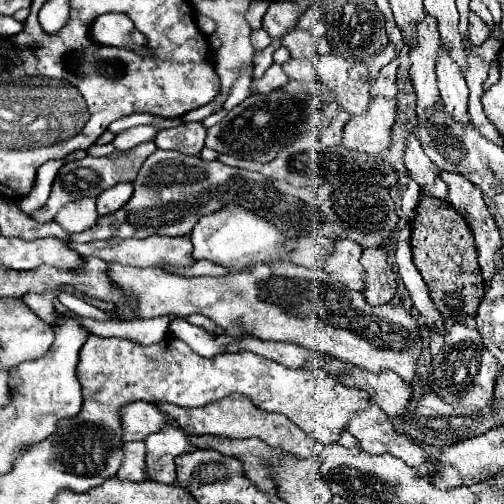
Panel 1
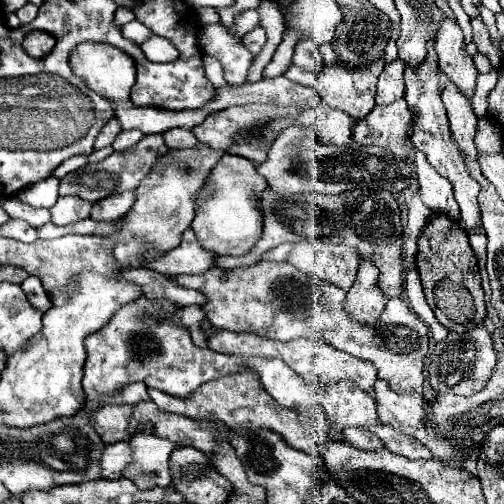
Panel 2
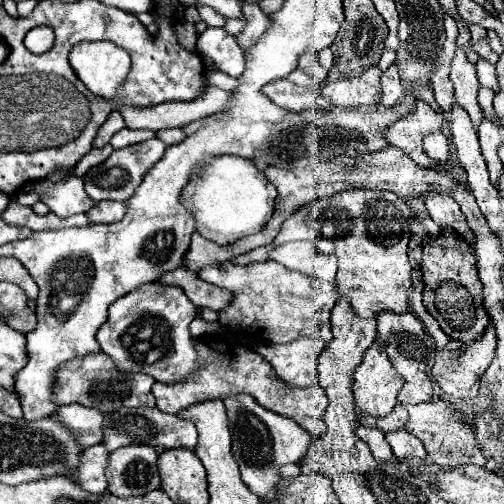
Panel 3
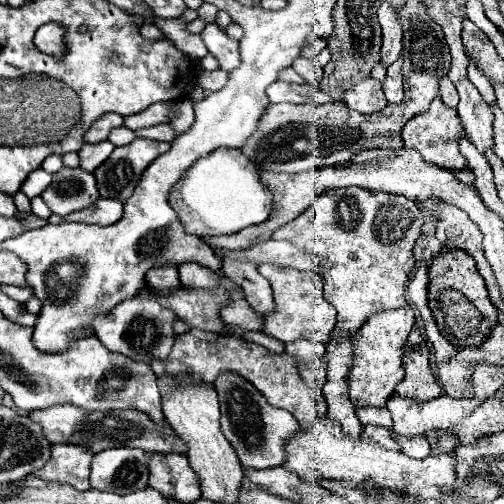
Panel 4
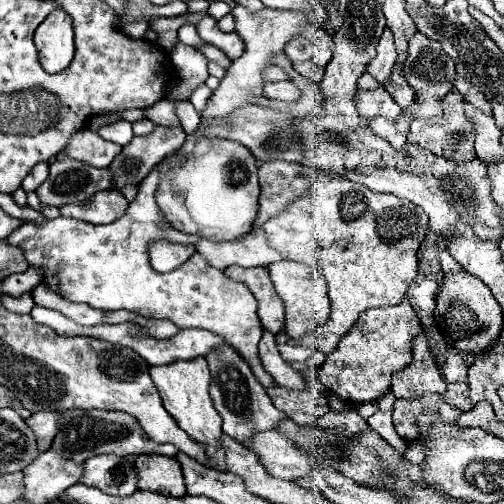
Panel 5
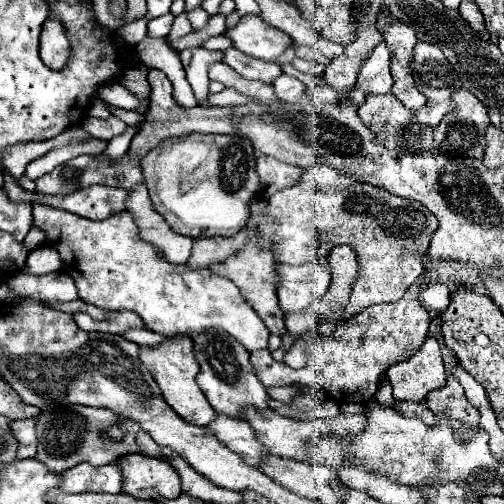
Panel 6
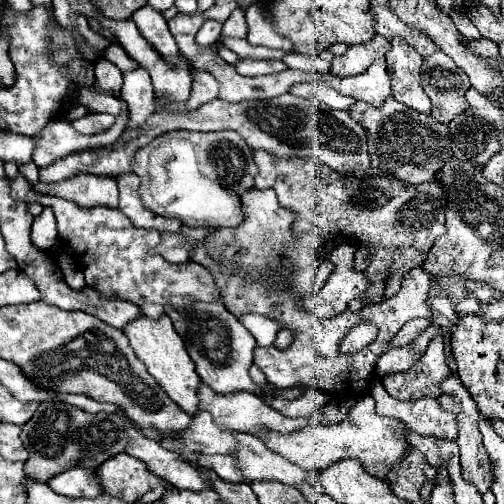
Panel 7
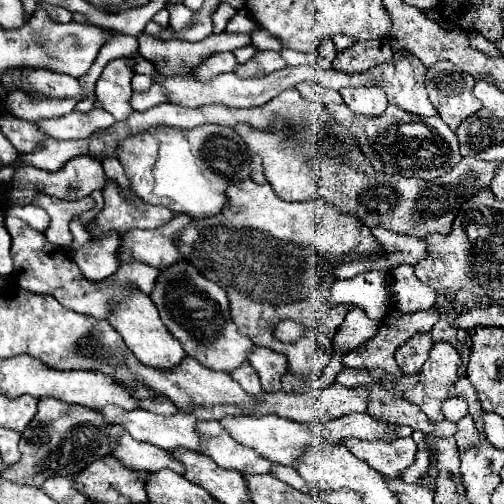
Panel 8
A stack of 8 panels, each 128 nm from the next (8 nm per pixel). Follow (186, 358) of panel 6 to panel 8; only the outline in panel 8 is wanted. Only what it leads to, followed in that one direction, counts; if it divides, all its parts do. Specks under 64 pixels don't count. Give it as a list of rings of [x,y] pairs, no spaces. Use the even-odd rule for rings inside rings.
[[[132,290],[128,294],[128,300],[118,304],[116,312],[112,312],[108,316],[108,322],[124,338],[126,346],[130,348],[130,352],[148,368],[174,370],[186,358],[186,352],[180,346],[180,342],[168,332],[168,328],[160,320],[160,314],[158,314],[158,308],[154,306],[154,302],[150,300],[150,296],[144,296],[142,292]]]

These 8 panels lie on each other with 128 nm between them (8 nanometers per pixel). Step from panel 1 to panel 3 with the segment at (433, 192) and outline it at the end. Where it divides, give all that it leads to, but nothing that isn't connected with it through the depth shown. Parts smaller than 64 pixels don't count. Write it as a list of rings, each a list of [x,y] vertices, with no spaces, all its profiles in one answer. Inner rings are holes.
[[[436,192],[436,194],[424,196],[424,202],[426,202],[426,208],[428,208],[432,220],[440,228],[452,228],[460,236],[464,236],[466,242],[470,242],[470,244],[474,242],[474,234],[468,228],[468,224],[464,220],[464,214],[462,214],[460,206],[456,204],[456,200],[452,196],[442,194],[442,192]]]

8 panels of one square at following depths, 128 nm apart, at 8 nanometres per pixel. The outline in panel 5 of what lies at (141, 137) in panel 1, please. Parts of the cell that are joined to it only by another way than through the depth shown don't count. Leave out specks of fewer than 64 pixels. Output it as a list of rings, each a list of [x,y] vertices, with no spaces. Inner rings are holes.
[[[121,119],[120,122],[116,122],[116,124],[108,124],[108,126],[100,128],[98,134],[100,134],[104,140],[116,142],[116,144],[122,144],[122,146],[128,144],[134,137],[131,123],[123,119]]]

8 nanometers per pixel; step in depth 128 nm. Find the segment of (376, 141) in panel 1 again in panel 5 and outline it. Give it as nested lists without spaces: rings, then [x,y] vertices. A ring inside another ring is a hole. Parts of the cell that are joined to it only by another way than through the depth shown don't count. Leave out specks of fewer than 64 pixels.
[[[448,92],[442,98],[442,114],[440,116],[430,118],[430,120],[424,120],[424,118],[412,120],[410,132],[408,132],[408,142],[430,150],[436,156],[444,156],[444,158],[456,160],[456,162],[476,158],[476,152],[474,152],[474,128],[472,128],[472,122],[464,116],[462,102],[464,102],[464,96],[460,92]]]

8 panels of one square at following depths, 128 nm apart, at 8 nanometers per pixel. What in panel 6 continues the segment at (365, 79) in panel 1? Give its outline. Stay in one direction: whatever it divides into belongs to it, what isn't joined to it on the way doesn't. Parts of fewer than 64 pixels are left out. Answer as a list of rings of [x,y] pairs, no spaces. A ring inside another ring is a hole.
[[[392,94],[368,96],[366,102],[358,108],[358,116],[368,124],[376,136],[390,148],[406,150],[432,150],[432,128],[418,124],[418,134],[402,134],[408,124],[416,124],[412,110],[402,106],[402,102]]]

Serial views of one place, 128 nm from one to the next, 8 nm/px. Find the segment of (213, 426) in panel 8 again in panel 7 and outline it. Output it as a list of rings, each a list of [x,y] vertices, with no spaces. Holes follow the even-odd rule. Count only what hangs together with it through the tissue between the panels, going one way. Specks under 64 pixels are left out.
[[[238,434],[240,448],[232,454],[238,460],[240,470],[248,480],[274,480],[286,486],[300,486],[310,482],[310,472],[284,460],[284,456],[272,452],[262,440],[250,434]]]

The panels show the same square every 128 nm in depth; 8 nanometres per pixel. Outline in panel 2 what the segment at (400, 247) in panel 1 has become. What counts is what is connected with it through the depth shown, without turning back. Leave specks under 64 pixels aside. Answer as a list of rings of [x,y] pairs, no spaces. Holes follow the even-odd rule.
[[[412,268],[406,270],[406,274],[404,274],[404,286],[406,286],[406,296],[408,296],[408,300],[410,300],[412,310],[414,310],[414,312],[420,316],[420,320],[432,330],[432,334],[434,334],[436,340],[444,340],[446,334],[448,334],[448,330],[436,320],[432,308],[428,306],[428,302],[426,302],[426,298],[424,298],[422,284],[420,284],[420,276],[418,276],[416,270],[412,270]]]

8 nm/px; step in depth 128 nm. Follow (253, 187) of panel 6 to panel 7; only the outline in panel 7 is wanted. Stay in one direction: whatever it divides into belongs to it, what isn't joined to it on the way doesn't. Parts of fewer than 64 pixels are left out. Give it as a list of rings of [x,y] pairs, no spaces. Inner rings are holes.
[[[174,130],[162,134],[136,152],[132,170],[142,180],[140,196],[148,210],[164,218],[176,218],[192,228],[234,228],[242,224],[240,196],[254,186],[254,176],[258,174],[252,150],[240,134],[230,130]]]

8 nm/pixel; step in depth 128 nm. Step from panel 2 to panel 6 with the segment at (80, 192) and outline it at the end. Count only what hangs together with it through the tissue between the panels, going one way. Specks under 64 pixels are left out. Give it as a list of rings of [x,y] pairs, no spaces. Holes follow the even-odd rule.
[[[148,70],[148,82],[152,88],[150,90],[150,108],[146,114],[146,124],[138,130],[138,134],[130,142],[128,156],[132,160],[140,162],[148,154],[148,150],[156,148],[160,142],[164,142],[170,136],[180,138],[180,136],[188,136],[192,132],[198,132],[198,134],[240,134],[238,128],[234,126],[232,108],[198,108],[196,106],[196,108],[184,110],[174,102],[172,84],[162,70]]]

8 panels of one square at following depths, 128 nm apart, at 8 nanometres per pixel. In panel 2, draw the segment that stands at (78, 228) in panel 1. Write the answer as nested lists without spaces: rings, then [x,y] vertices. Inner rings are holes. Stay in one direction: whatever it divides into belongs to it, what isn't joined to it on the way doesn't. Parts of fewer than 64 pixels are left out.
[[[78,196],[58,198],[58,202],[50,208],[52,222],[66,226],[66,224],[74,224],[74,222],[86,220],[86,218],[90,218],[90,206],[92,204],[88,200],[82,200]]]

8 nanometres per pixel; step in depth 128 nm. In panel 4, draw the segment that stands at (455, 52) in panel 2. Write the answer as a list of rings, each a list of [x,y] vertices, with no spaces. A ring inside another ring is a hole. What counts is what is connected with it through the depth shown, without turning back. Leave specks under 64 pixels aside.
[[[464,78],[456,82],[460,102],[458,102],[458,116],[462,118],[462,124],[466,128],[468,138],[472,144],[484,154],[488,148],[492,148],[492,112],[490,104],[480,96],[476,86]]]

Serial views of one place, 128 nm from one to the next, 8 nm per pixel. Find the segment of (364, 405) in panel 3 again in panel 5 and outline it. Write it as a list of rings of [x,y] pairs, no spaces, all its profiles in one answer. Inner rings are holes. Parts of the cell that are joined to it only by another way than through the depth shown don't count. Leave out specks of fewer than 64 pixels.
[[[408,298],[396,306],[364,312],[354,328],[340,340],[338,348],[326,358],[322,366],[322,384],[352,405],[376,402],[390,390],[392,374],[410,364],[410,344],[420,332],[420,320]]]

